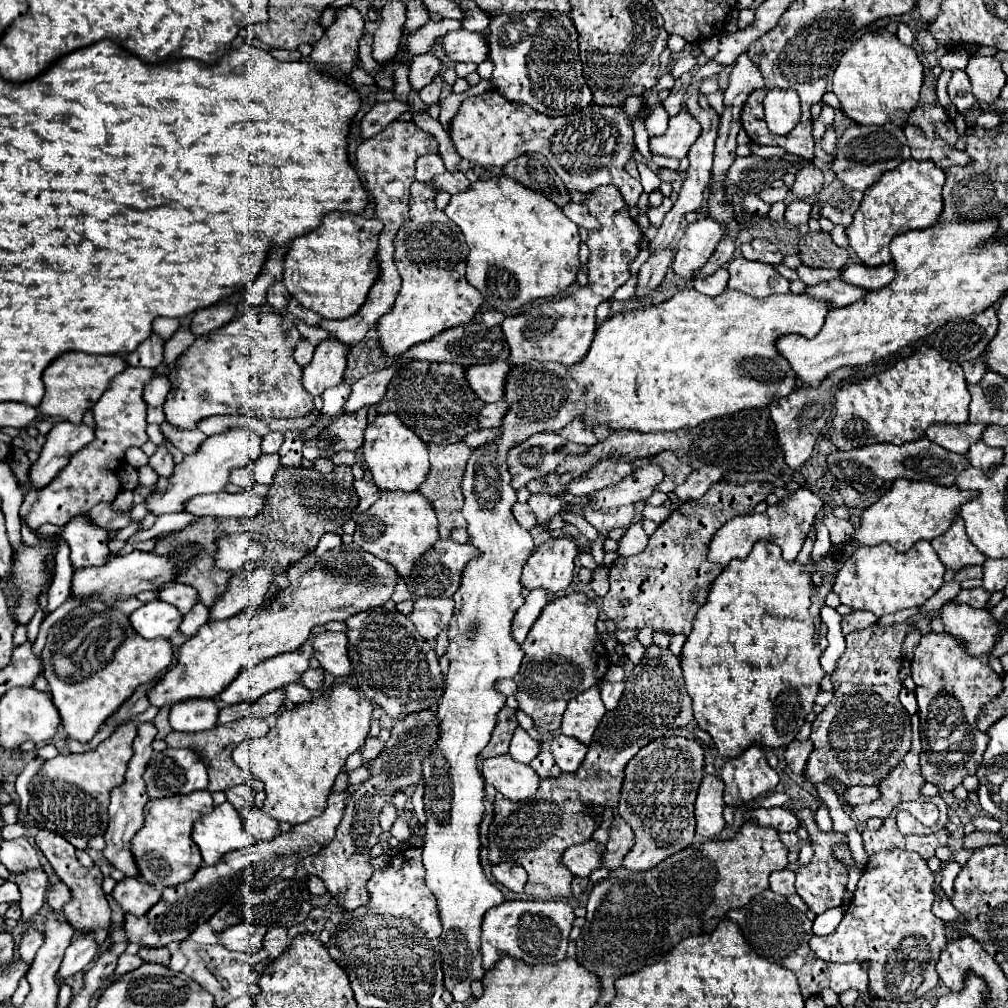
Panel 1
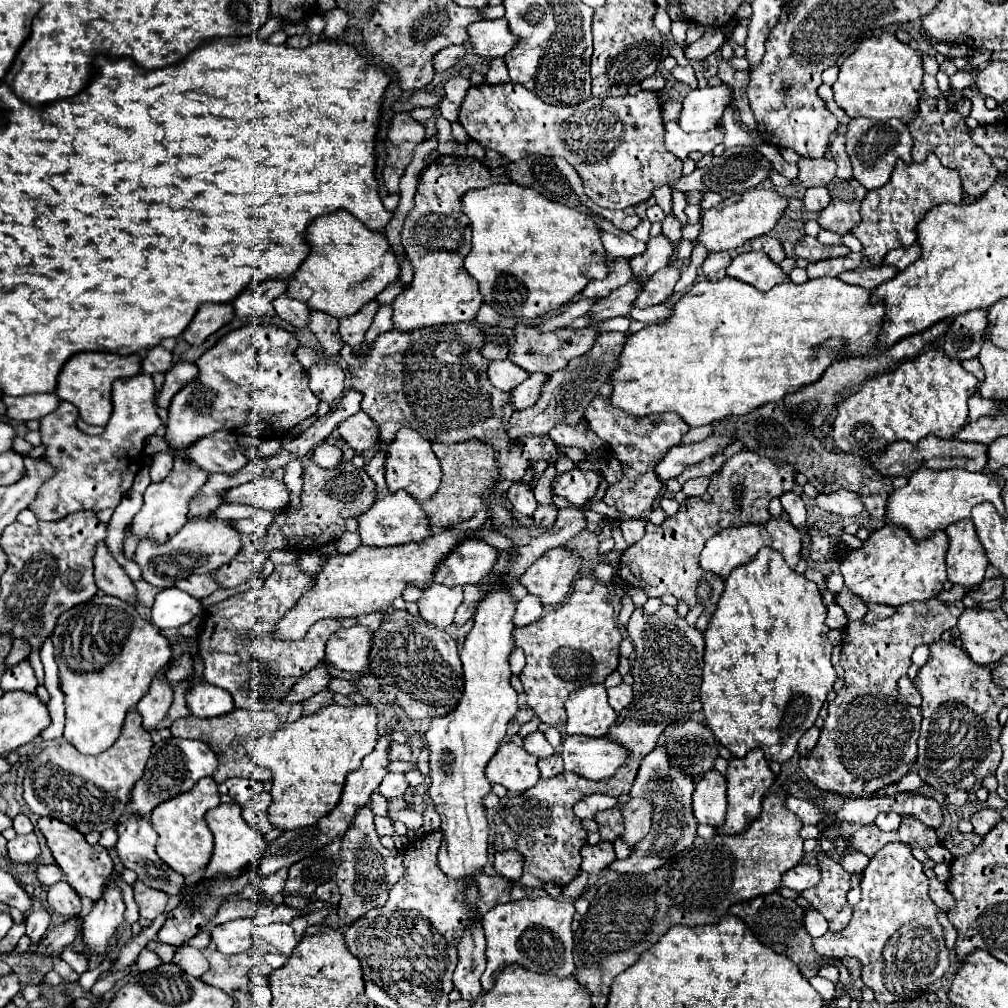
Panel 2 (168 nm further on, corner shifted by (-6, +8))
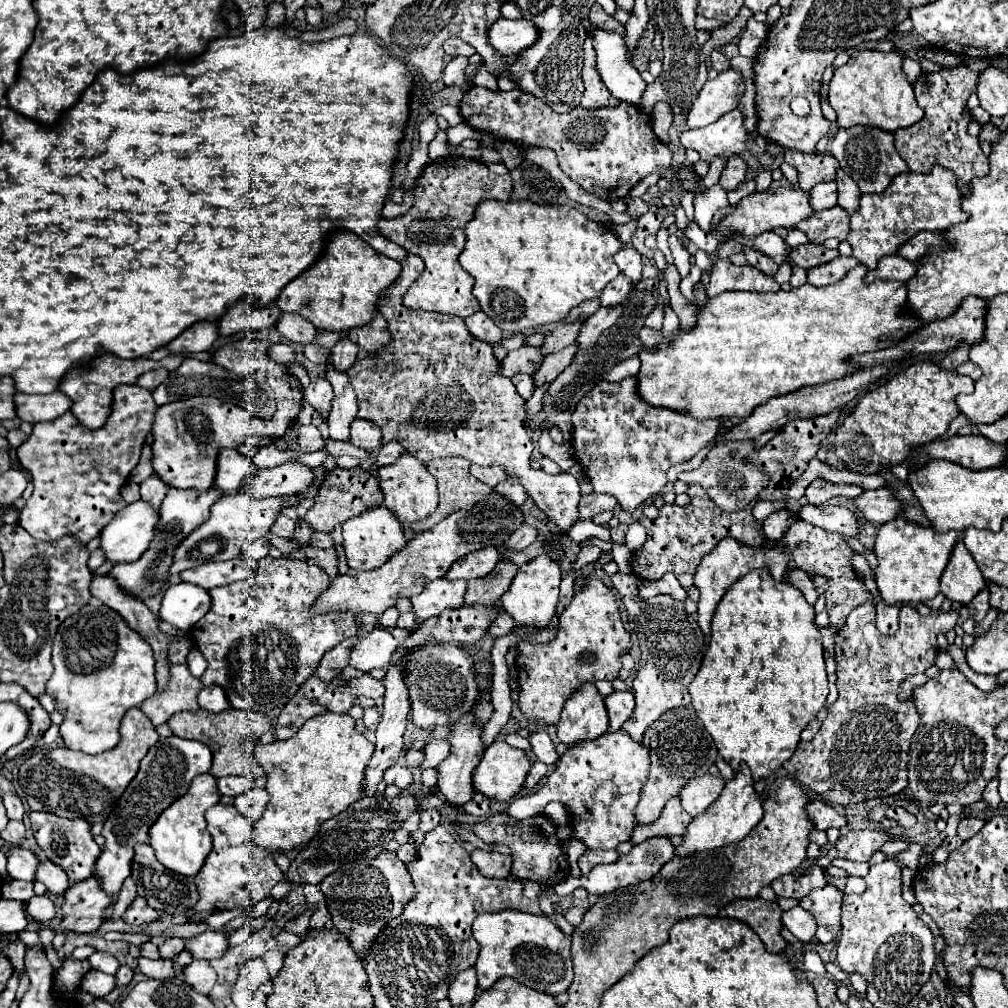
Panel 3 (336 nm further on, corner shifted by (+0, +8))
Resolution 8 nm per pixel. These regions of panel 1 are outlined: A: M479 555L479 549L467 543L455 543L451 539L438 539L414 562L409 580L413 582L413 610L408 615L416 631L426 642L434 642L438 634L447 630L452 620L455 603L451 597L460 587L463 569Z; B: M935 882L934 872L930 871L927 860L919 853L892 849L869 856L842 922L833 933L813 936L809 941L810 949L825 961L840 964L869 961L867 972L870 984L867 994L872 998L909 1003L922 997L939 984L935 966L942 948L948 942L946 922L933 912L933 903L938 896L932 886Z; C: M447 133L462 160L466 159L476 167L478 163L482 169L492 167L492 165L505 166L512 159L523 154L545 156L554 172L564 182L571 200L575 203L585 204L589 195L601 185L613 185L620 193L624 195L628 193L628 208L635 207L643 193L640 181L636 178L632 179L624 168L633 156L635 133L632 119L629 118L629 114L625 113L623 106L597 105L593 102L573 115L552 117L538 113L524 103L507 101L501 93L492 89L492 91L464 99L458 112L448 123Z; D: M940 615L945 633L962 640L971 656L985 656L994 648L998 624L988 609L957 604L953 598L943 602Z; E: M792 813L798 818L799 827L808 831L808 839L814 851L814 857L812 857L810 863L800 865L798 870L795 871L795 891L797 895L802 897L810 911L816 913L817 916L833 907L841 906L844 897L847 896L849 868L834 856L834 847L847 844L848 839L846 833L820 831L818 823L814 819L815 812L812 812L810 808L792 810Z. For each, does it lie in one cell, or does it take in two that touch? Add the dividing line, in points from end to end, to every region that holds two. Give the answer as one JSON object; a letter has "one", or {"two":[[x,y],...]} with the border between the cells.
{"A":{"two":[[413,598],[420,596],[444,596],[450,598]]},"B":"one","C":"one","D":"one","E":"one"}

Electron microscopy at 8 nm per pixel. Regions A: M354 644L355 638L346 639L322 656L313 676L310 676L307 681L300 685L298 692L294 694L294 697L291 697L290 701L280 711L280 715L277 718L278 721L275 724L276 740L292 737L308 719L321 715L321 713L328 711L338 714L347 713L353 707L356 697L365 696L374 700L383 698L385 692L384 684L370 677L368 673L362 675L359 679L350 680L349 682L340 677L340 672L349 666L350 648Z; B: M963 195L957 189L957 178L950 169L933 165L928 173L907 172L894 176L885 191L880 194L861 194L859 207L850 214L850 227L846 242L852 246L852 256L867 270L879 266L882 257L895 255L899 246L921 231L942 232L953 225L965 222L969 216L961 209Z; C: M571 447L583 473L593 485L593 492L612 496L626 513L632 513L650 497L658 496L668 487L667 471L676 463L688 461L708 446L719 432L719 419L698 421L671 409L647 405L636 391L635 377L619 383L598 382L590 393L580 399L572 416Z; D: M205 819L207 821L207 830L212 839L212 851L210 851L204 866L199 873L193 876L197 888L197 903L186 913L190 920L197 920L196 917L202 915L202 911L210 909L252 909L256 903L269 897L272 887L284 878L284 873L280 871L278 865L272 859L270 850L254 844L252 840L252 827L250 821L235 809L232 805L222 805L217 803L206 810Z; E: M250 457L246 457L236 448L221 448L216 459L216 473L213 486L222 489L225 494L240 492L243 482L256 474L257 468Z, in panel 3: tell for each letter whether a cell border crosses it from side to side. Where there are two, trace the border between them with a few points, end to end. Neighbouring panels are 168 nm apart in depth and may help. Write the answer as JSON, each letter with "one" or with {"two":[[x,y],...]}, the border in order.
{"A":{"two":[[313,675],[324,683],[337,676],[339,677]]},"B":"one","C":"one","D":"one","E":"one"}

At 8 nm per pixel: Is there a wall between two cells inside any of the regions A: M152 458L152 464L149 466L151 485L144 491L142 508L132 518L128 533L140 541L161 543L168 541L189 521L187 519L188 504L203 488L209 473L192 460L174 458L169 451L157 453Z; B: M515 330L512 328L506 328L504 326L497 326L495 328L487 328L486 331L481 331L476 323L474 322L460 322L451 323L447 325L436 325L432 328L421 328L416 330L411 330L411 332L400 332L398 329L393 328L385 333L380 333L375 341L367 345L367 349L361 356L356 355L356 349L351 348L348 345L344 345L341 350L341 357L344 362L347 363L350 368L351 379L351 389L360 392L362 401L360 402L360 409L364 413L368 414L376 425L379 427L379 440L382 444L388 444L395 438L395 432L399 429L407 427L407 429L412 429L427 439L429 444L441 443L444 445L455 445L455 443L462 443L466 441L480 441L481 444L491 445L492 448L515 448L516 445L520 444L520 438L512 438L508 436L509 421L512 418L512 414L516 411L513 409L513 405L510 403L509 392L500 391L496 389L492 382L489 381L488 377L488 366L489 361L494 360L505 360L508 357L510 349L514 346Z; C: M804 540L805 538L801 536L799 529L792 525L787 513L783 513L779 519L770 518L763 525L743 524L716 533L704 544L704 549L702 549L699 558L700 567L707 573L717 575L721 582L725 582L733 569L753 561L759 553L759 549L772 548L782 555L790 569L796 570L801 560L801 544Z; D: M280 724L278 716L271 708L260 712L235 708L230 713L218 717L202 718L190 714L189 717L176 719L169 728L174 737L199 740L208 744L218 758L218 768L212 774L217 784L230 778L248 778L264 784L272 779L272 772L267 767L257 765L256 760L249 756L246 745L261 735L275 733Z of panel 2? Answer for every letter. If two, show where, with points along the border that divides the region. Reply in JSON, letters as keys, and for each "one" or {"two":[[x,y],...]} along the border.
{"A":{"two":[[175,458],[169,473],[162,480],[151,483]]},"B":{"two":[[483,332],[484,340],[480,351],[489,360]]},"C":"one","D":"one"}

